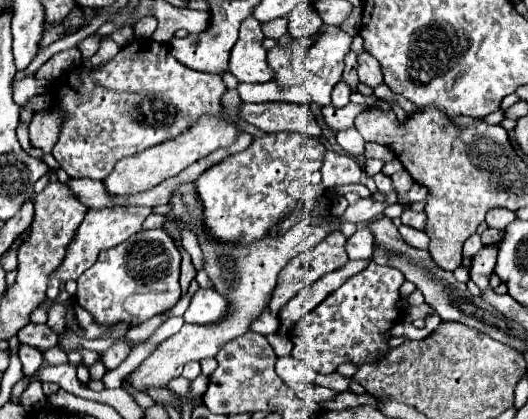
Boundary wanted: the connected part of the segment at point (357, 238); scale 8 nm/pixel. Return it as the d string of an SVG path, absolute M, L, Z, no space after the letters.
M367 228L357 230L351 238L347 238L347 254L351 260L359 260L359 258L371 258L373 254L373 236Z

